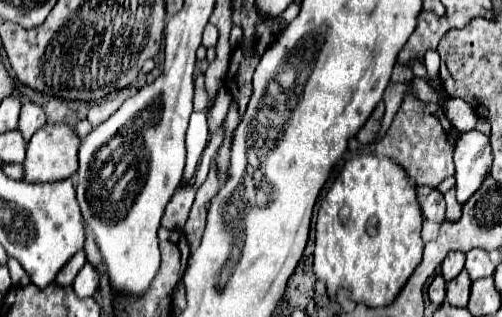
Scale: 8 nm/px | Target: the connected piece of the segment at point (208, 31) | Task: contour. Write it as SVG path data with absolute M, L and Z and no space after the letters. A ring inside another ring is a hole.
M208 23L203 31L201 44L206 48L214 47L218 42L218 38L219 33L217 27Z

